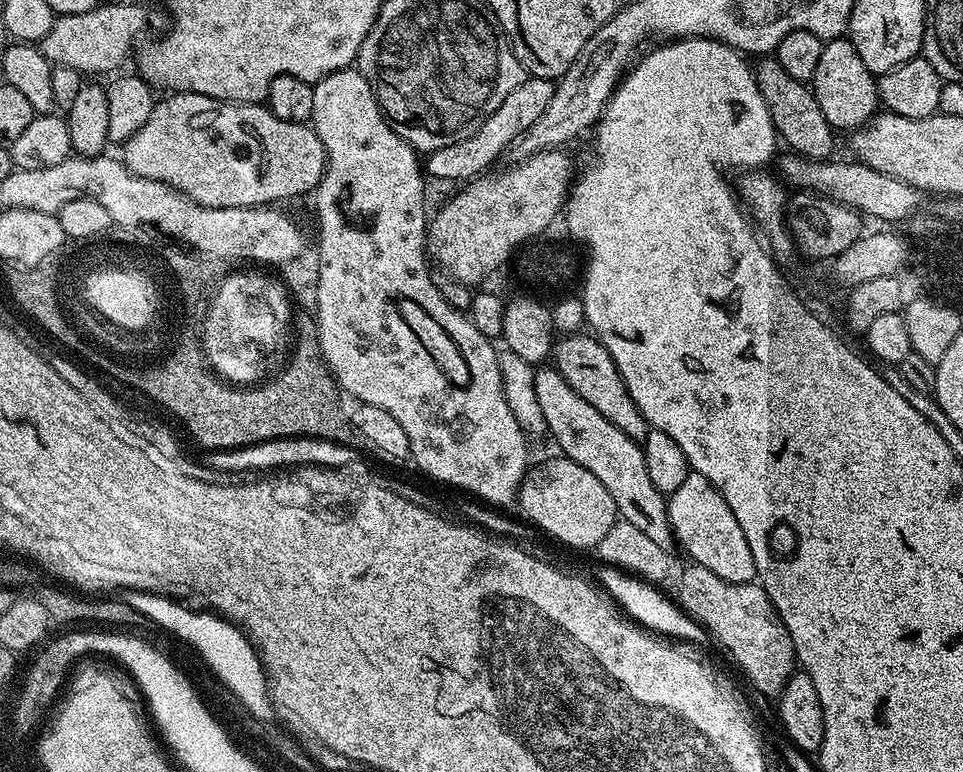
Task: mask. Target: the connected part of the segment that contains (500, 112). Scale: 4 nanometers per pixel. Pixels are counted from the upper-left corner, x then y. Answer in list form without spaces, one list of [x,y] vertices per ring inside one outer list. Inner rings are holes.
[[[526,78],[518,86],[514,86],[514,90],[510,90],[510,94],[506,94],[502,106],[498,106],[498,110],[494,110],[494,114],[490,114],[490,118],[486,118],[486,122],[482,122],[482,126],[473,136],[462,142],[454,142],[454,146],[442,146],[442,150],[427,153],[427,175],[431,179],[433,176],[436,180],[471,182],[481,174],[487,173],[493,167],[491,164],[503,152],[507,153],[526,129],[534,126],[538,114],[542,114],[542,110],[546,110],[546,106],[550,102],[553,87],[553,81],[535,78]]]

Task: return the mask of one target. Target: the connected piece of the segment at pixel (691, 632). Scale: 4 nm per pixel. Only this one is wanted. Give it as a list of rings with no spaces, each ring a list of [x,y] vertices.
[[[601,565],[598,568],[599,587],[607,594],[608,598],[615,602],[616,606],[637,625],[658,636],[672,640],[680,638],[686,642],[696,644],[709,643],[710,634],[703,625],[697,623],[683,608],[668,595],[662,594],[657,585],[642,580],[631,573],[623,572],[612,565]]]

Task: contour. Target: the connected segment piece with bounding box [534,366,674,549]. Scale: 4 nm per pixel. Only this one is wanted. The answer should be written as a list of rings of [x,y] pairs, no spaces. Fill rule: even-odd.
[[[540,366],[535,369],[534,389],[538,396],[538,403],[542,408],[542,415],[548,427],[548,436],[556,439],[561,453],[569,460],[578,462],[614,498],[614,506],[619,519],[631,522],[642,530],[657,546],[671,549],[674,544],[670,518],[668,517],[668,501],[665,493],[654,486],[650,479],[650,470],[646,470],[644,449],[637,441],[630,439],[614,422],[602,418],[586,398],[581,398],[577,392],[562,378],[562,374],[555,366]]]

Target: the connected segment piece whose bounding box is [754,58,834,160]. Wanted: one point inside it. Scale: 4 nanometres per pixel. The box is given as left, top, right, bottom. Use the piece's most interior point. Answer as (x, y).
(793, 109)

